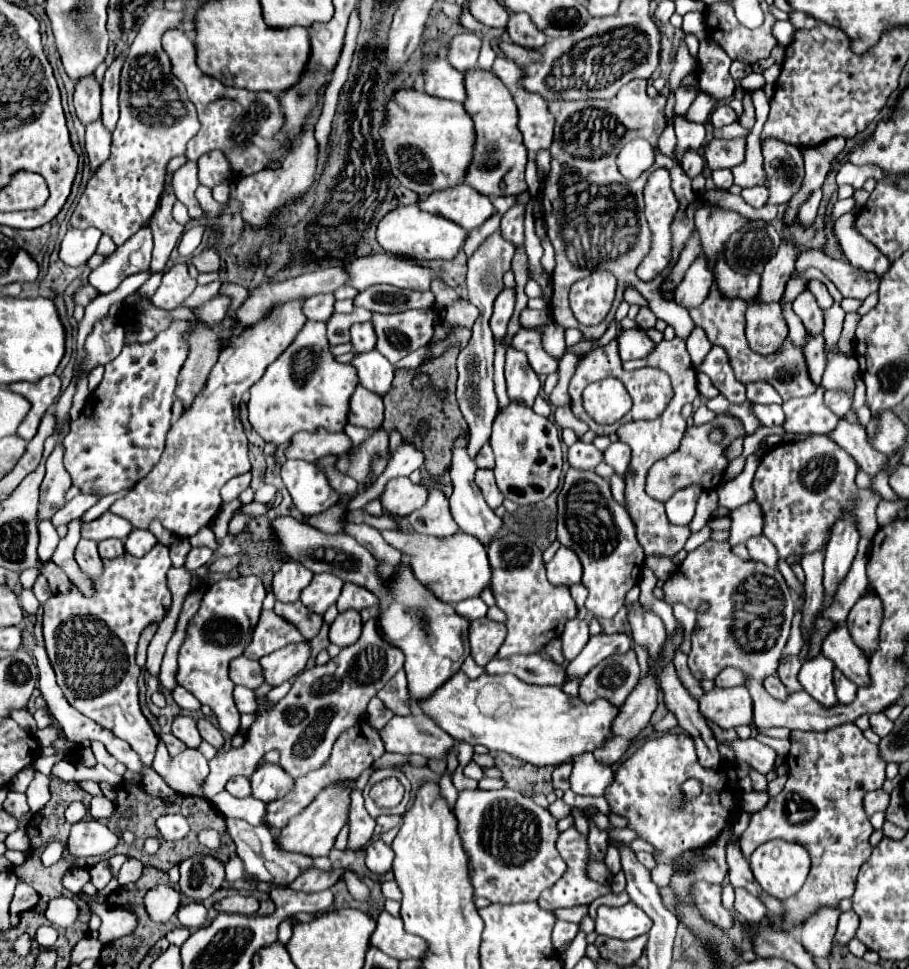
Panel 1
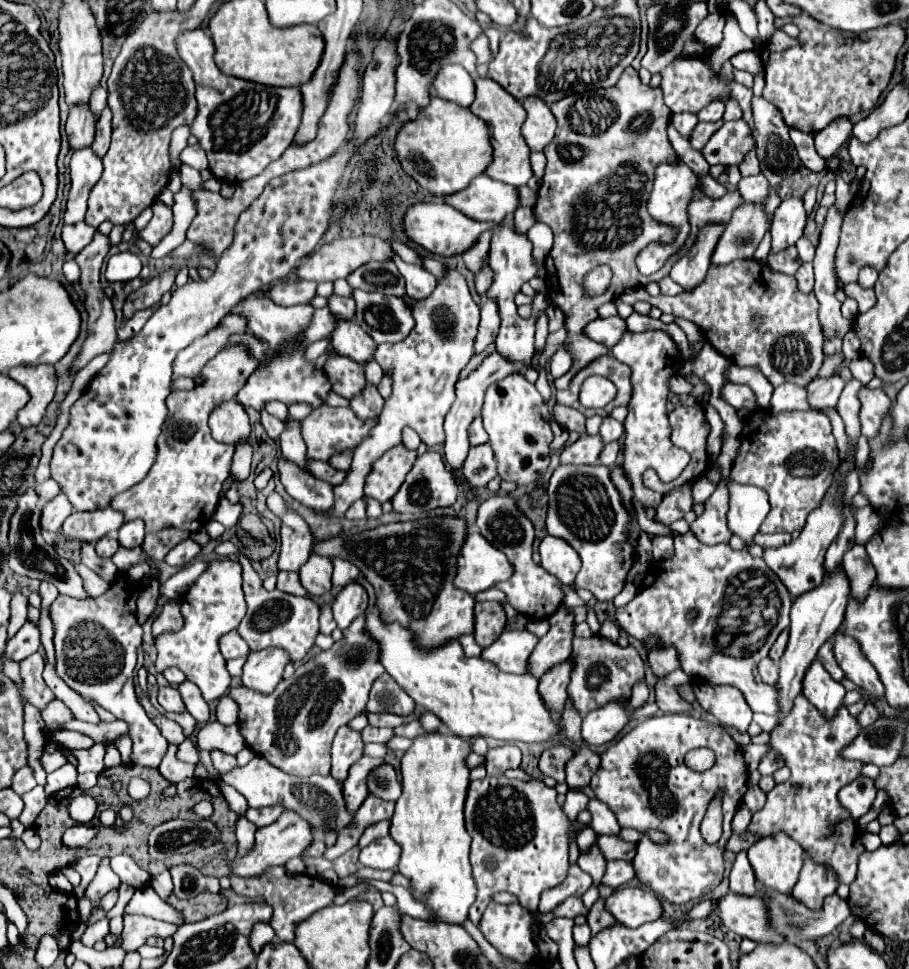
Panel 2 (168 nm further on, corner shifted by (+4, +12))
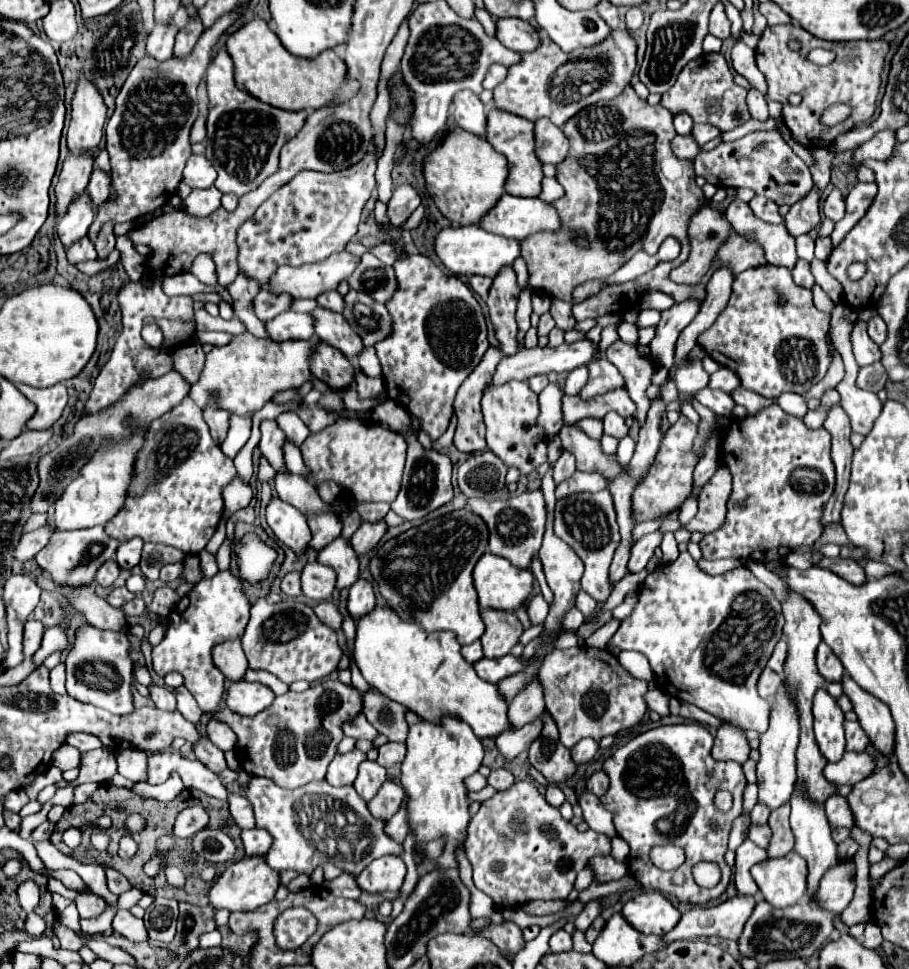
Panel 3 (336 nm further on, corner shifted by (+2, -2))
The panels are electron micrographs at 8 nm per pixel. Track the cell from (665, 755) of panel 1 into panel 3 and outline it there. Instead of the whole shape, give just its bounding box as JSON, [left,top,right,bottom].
[600,722,746,904]

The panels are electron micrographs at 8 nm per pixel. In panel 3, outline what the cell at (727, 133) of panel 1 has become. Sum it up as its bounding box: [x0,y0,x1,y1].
[670,136,700,160]

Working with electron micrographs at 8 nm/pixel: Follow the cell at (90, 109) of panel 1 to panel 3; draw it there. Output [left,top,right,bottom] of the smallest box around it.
[54,158,92,218]

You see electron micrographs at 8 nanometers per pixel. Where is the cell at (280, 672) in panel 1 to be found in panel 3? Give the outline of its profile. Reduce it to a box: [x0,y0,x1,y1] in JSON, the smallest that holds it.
[226,680,274,716]

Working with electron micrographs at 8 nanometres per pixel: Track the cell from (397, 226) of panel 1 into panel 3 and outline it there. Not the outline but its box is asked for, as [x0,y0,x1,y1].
[436,226,520,278]

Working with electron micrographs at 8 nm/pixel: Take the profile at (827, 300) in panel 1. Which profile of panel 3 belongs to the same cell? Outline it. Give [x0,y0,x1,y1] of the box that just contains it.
[796,236,814,260]

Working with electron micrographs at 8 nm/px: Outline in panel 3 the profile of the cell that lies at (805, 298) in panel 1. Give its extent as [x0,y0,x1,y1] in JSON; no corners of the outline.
[792,258,814,288]

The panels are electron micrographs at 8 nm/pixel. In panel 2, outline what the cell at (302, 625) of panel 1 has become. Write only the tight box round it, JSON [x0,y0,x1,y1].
[276,572,308,598]

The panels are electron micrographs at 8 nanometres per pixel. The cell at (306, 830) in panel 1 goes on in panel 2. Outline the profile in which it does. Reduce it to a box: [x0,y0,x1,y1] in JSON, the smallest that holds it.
[232,810,314,876]

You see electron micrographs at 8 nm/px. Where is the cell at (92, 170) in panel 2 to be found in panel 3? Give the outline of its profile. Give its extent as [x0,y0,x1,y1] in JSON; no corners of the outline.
[56,192,94,248]

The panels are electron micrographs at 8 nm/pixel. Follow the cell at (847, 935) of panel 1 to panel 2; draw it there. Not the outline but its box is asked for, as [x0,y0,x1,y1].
[766,890,850,942]

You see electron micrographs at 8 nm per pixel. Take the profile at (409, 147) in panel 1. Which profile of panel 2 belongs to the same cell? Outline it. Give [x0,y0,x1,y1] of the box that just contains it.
[394,96,492,196]

